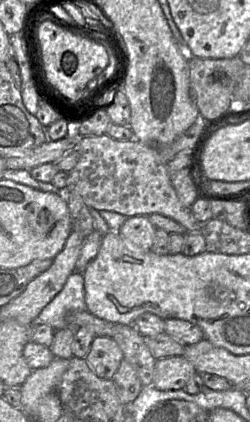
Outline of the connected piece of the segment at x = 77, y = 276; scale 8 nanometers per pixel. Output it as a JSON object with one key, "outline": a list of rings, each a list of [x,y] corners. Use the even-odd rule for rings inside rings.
{"outline":[[[73,272],[62,290],[43,308],[35,324],[46,324],[55,331],[68,327],[67,315],[75,311],[88,311],[85,303],[82,273]]]}

